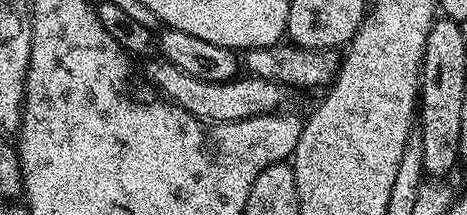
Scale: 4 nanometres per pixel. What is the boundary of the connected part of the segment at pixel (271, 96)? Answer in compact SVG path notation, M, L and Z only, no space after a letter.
M157 61L150 66L150 78L158 85L158 90L162 93L159 95L180 109L187 110L192 116L201 118L203 122L235 122L261 114L273 114L283 109L284 87L279 82L253 76L239 76L231 82L196 80L196 76L188 76L188 72L176 68L171 62Z

